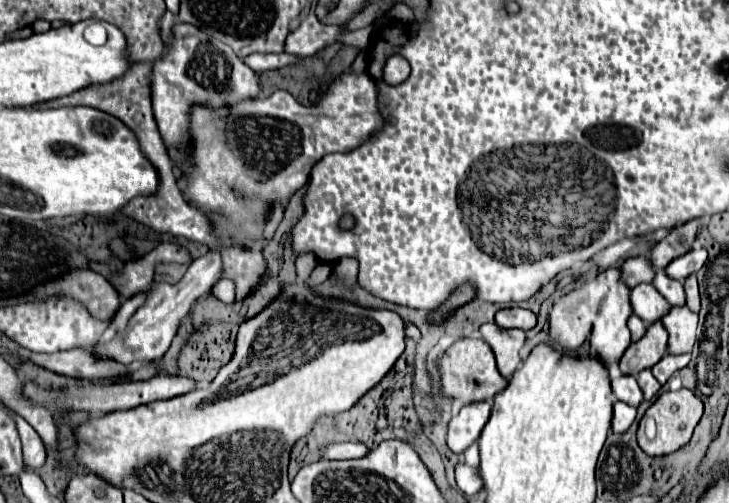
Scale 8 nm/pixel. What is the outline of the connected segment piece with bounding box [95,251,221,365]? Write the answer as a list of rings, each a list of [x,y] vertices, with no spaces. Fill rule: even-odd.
[[[209,251],[207,255],[195,259],[189,265],[189,271],[185,273],[183,281],[177,285],[169,283],[159,283],[147,297],[145,305],[135,311],[135,315],[129,319],[129,325],[125,327],[123,333],[117,333],[111,341],[97,345],[97,353],[101,357],[111,357],[123,365],[129,365],[133,361],[157,361],[161,359],[169,345],[171,339],[179,327],[179,321],[189,313],[193,303],[203,297],[205,293],[211,293],[211,287],[221,279],[221,259],[215,255],[215,251]],[[119,339],[123,345],[119,345]]]

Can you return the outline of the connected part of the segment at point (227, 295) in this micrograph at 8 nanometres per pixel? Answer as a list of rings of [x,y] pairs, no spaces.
[[[221,279],[221,283],[213,287],[213,295],[223,303],[235,301],[235,283],[231,279]]]

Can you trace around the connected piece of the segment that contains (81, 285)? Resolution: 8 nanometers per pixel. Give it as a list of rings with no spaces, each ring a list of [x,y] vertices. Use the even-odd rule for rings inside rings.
[[[71,271],[57,283],[47,285],[47,289],[83,303],[83,307],[101,321],[113,319],[121,307],[119,293],[111,289],[99,273],[93,271]]]

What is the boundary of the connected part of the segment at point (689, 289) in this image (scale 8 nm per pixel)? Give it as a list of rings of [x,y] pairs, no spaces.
[[[691,275],[685,279],[685,295],[687,295],[687,307],[691,311],[699,311],[699,289],[697,289],[697,277]]]

